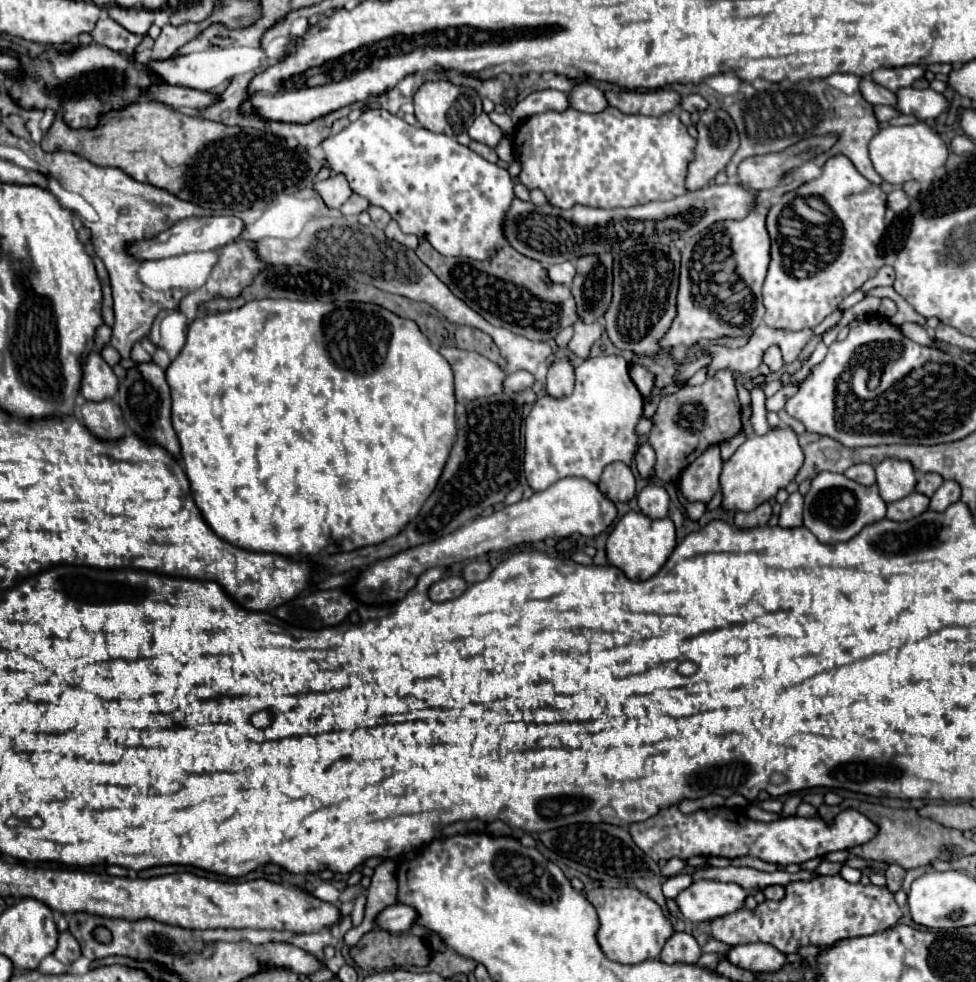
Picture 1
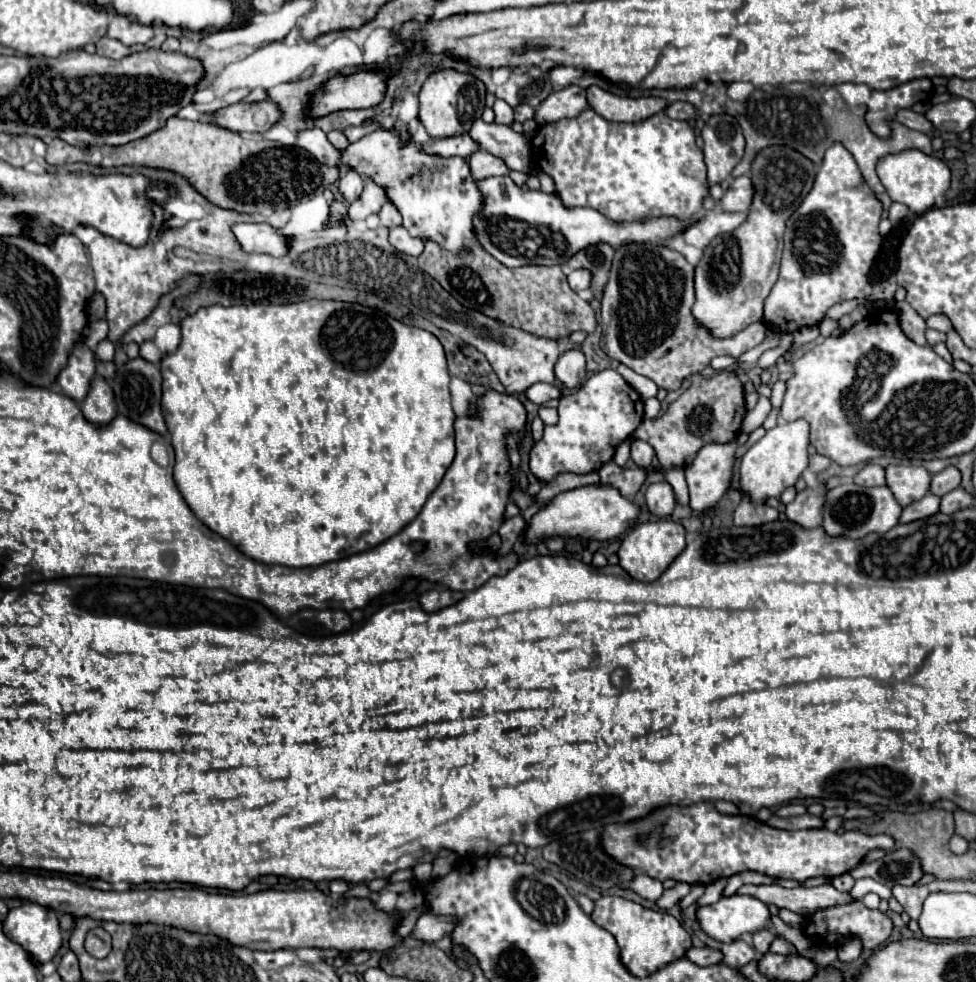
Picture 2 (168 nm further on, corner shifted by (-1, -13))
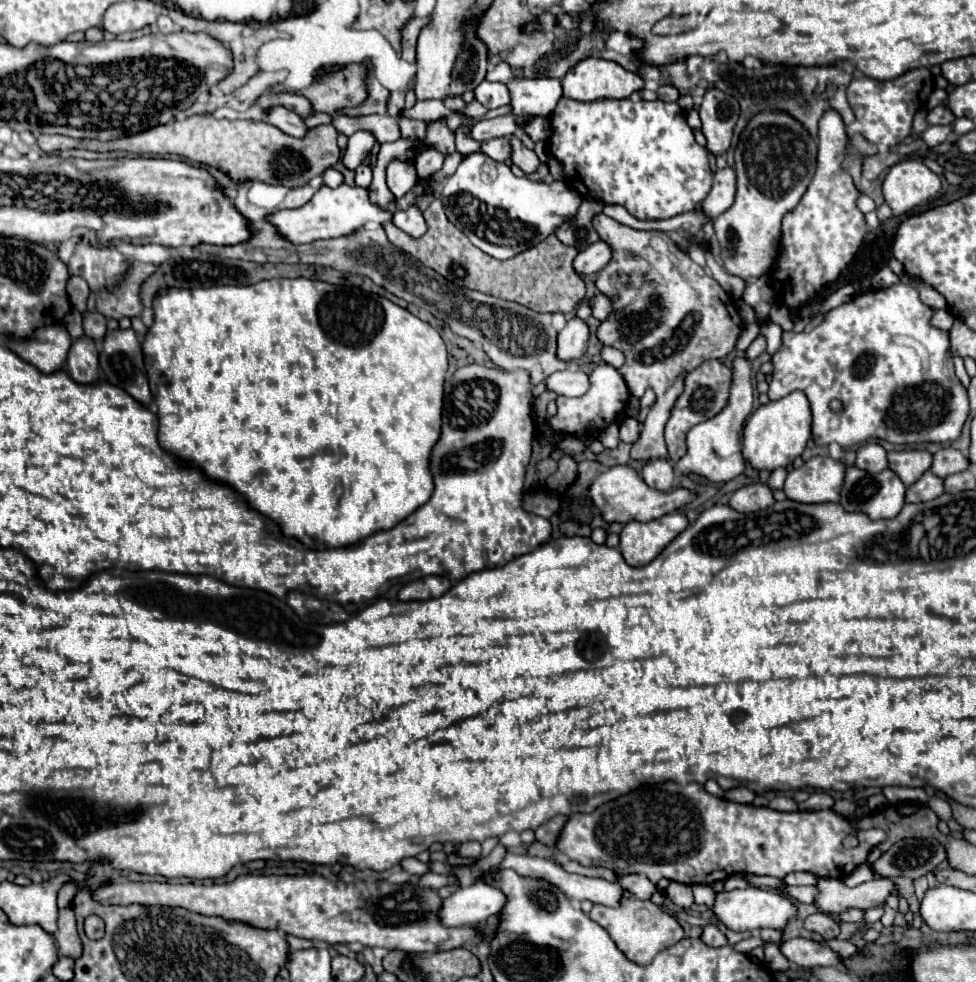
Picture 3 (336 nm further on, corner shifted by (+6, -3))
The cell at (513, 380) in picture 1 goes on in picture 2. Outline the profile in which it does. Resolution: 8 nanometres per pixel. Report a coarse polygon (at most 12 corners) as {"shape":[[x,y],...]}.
{"shape":[[543,384],[531,386],[525,394],[535,404],[561,398],[559,386]]}

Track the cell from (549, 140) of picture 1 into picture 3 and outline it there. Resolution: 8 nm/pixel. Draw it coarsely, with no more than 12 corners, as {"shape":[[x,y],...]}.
{"shape":[[560,98],[548,152],[582,198],[694,210],[708,152],[678,104]]}

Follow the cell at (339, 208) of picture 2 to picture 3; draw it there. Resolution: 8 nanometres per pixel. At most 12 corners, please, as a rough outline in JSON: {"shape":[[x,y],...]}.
{"shape":[[322,186],[306,206],[268,214],[290,244],[352,234],[390,212],[368,190]]}

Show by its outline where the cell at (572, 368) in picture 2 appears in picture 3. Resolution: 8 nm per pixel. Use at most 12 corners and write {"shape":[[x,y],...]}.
{"shape":[[570,318],[558,332],[556,356],[580,360],[588,346],[588,326]]}

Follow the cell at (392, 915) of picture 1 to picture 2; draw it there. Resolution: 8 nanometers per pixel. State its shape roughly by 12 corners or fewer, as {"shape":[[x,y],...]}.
{"shape":[[423,914],[413,938],[437,942],[451,934],[455,916]]}

